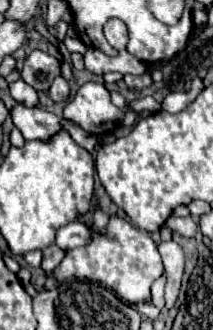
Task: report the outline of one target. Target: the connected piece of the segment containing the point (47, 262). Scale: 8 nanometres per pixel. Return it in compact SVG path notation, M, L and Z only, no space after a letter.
M50 245L50 247L46 247L46 249L42 249L42 253L44 253L44 259L42 259L42 269L50 275L58 265L60 265L60 261L64 259L64 255L66 255L66 251L64 249L60 249L58 245Z

